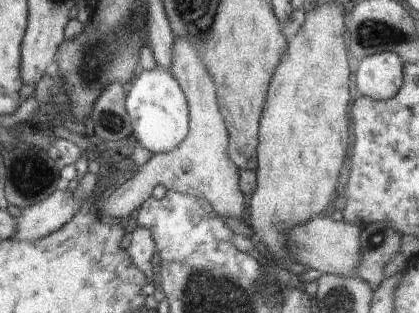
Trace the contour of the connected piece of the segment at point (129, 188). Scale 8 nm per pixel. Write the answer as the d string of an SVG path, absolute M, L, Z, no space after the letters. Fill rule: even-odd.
M177 38L173 45L170 71L183 89L188 104L189 130L183 142L168 153L156 153L132 178L119 188L106 193L99 201L97 212L101 216L127 218L152 196L152 190L162 181L169 189L181 190L184 195L193 195L206 201L223 218L240 218L243 212L243 197L239 186L238 166L228 155L228 130L218 107L216 88L210 72L201 62L200 52L191 46L187 38Z

